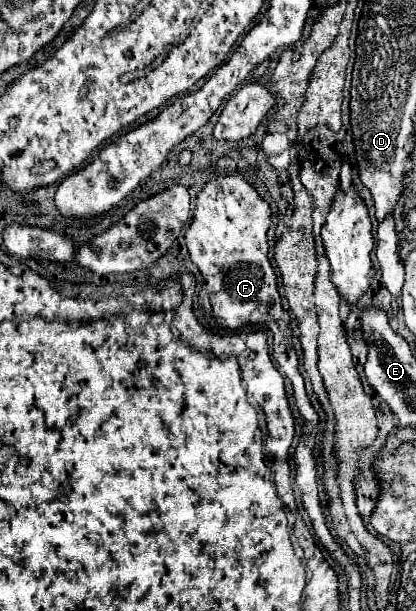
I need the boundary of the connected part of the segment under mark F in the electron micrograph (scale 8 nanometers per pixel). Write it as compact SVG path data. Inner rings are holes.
M240 174L216 178L216 180L206 182L206 186L200 190L200 194L196 198L196 208L192 214L192 224L186 230L184 238L186 238L186 248L190 252L190 258L200 268L200 274L204 278L202 294L208 298L214 316L220 318L222 324L228 328L228 312L252 312L250 322L260 328L270 328L270 332L272 332L272 340L274 340L272 350L274 350L274 358L278 362L280 372L292 380L294 392L302 390L300 394L304 394L304 378L298 370L300 360L298 360L298 354L296 354L296 348L292 342L290 314L282 308L278 286L276 286L276 274L268 260L266 232L272 222L270 216L272 216L272 210L270 210L268 202L264 198L260 198L260 194Z

